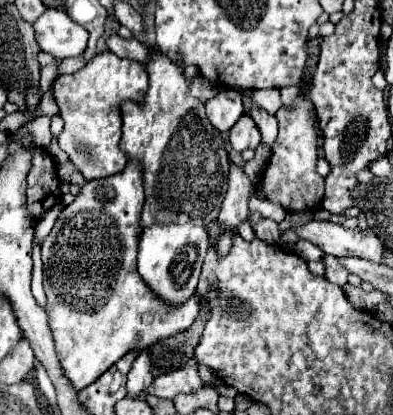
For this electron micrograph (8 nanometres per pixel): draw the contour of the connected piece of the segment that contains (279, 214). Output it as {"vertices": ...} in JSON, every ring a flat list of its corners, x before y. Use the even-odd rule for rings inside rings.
{"vertices":[[250,197,249,199,249,217,253,212,259,212,265,218,271,218,275,222,280,223,286,217,286,210,277,204,272,204,267,200]]}

